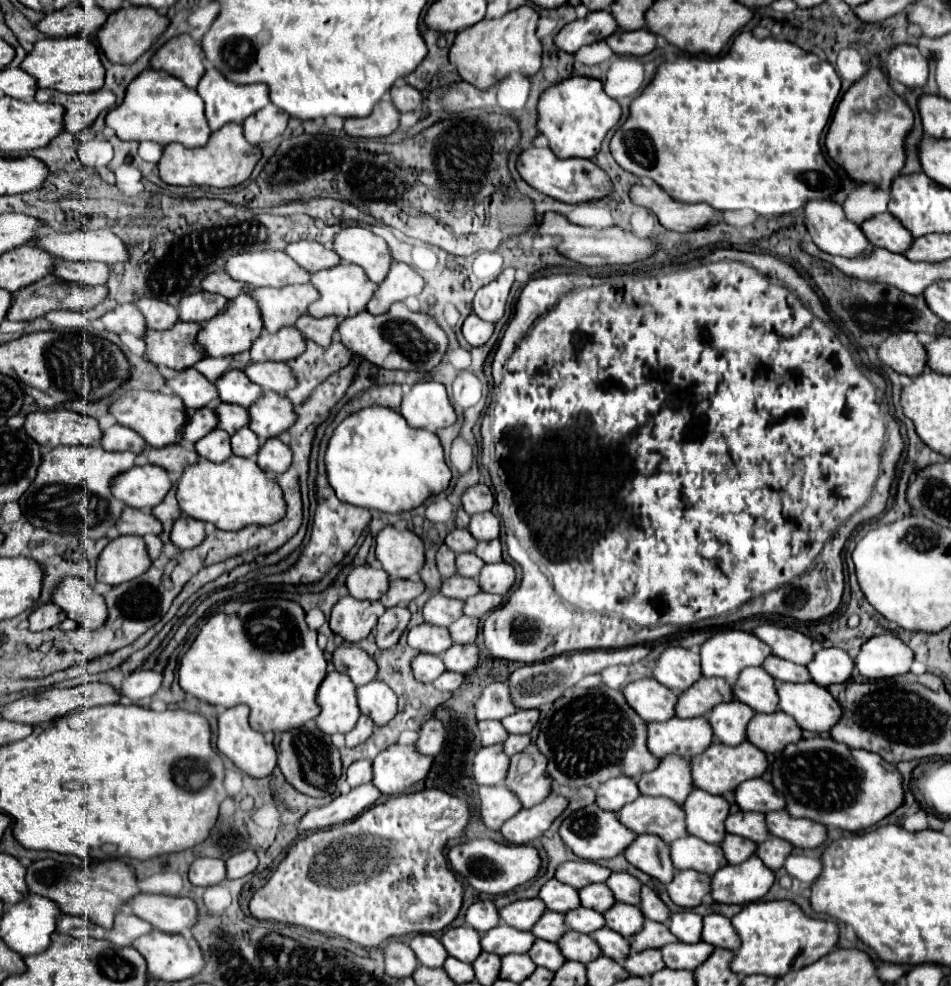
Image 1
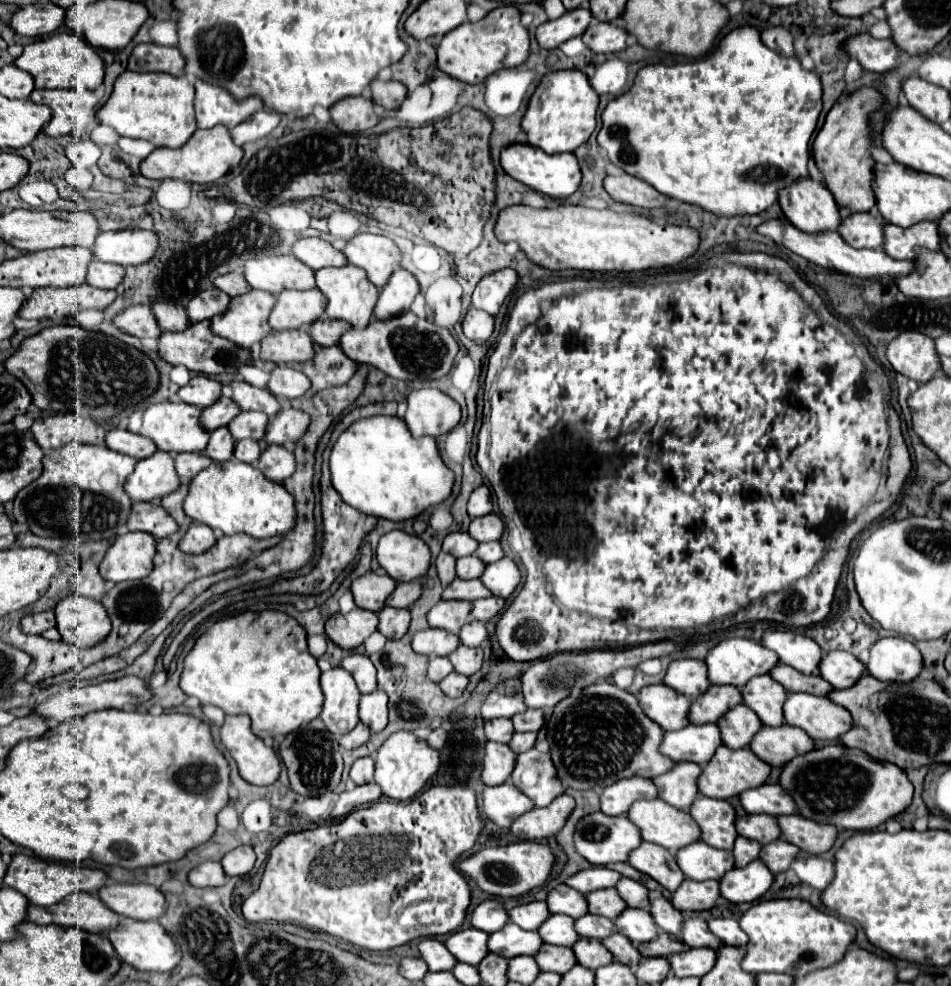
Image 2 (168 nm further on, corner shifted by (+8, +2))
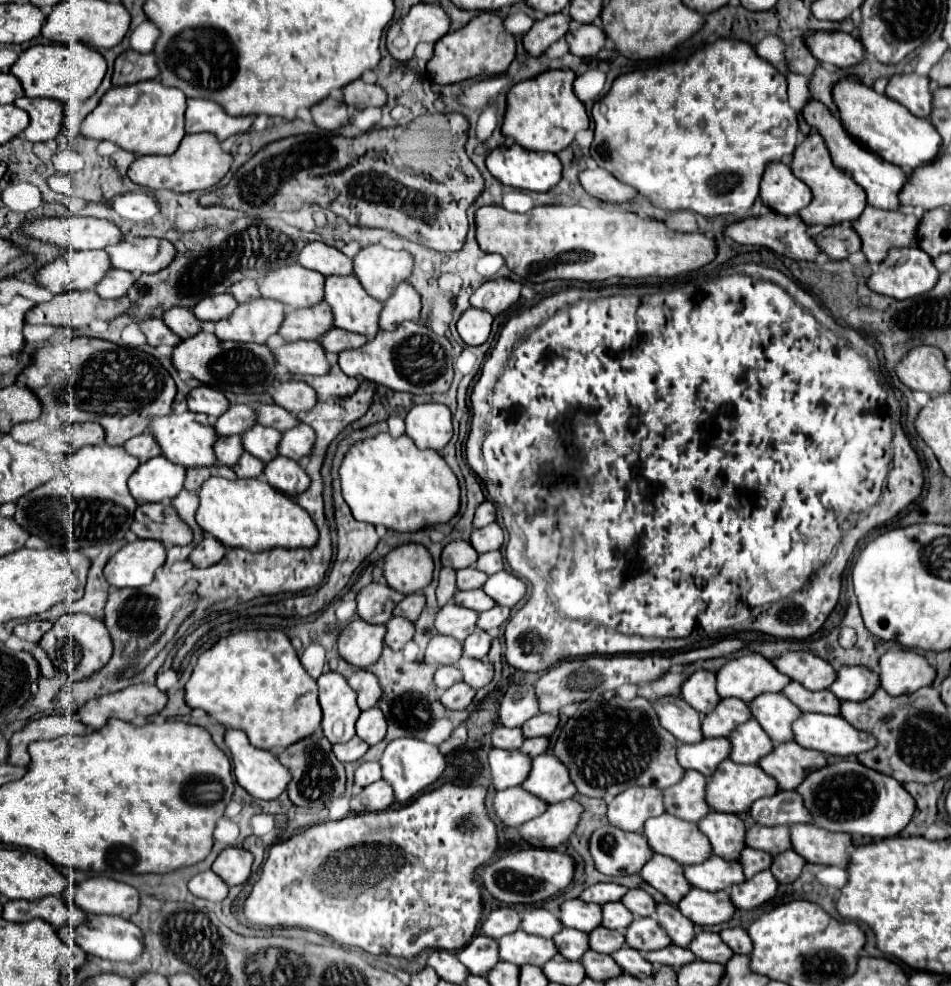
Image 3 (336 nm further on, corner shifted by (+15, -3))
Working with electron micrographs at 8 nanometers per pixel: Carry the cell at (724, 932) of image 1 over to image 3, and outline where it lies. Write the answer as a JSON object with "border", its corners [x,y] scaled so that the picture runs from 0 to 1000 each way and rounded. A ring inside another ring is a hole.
{"border":[[[779,940],[760,942],[756,948],[758,948],[758,952],[760,952],[769,962],[771,962],[771,967],[783,967],[783,969],[788,969],[788,965],[792,962],[785,944],[779,942]]]}

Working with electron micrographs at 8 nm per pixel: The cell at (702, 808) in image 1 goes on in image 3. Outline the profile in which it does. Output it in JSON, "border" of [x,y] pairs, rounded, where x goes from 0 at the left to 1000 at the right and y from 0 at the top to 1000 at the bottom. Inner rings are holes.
{"border":[[[748,823],[733,833],[733,839],[748,853],[752,867],[760,871],[777,871],[777,865],[783,859],[783,837],[775,827]]]}

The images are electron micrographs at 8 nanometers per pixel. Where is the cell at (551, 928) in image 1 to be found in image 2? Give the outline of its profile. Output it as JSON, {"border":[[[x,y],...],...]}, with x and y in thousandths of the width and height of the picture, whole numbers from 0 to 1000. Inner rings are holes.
{"border":[[[580,927],[570,939],[568,939],[568,949],[572,951],[572,955],[576,957],[585,957],[585,959],[604,959],[606,953],[610,953],[610,947],[604,941],[604,933],[593,929],[593,927]]]}

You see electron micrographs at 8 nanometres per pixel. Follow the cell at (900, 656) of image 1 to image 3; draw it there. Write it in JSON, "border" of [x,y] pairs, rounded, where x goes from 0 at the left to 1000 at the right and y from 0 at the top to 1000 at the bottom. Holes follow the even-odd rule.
{"border":[[[943,658],[924,668],[924,691],[935,705],[960,703],[983,689],[983,678],[971,664]]]}

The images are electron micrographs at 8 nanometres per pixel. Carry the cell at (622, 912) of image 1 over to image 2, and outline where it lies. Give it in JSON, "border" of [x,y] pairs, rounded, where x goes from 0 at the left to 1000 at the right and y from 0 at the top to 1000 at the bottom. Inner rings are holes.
{"border":[[[658,921],[646,933],[646,939],[648,939],[648,945],[656,947],[658,951],[662,951],[667,957],[683,955],[683,953],[694,949],[694,941],[686,933],[683,925],[681,923],[673,923],[673,921]]]}

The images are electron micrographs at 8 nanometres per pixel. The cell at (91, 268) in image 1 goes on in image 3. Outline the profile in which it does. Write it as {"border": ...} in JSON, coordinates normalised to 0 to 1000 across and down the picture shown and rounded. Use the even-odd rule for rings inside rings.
{"border":[[[115,273],[110,277],[110,283],[106,283],[106,287],[102,287],[100,295],[108,303],[123,303],[134,297],[134,293],[140,289],[140,285],[142,285],[140,277],[127,275],[127,273]]]}

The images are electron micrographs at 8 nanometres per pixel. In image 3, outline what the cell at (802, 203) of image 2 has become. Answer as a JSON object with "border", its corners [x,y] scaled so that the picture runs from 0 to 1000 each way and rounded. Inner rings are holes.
{"border":[[[809,165],[800,184],[800,202],[811,214],[838,218],[855,202],[853,192],[838,182],[825,165]]]}

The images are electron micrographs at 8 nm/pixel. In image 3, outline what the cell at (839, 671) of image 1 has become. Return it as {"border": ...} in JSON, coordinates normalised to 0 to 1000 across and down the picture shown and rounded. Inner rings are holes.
{"border":[[[886,674],[880,678],[880,689],[872,697],[880,709],[891,709],[891,711],[907,711],[916,707],[916,703],[924,697],[924,687],[922,683],[914,681],[907,674]]]}

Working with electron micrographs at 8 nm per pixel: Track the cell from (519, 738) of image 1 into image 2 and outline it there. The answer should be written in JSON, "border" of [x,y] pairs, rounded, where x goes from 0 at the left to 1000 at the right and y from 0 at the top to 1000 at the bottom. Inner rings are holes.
{"border":[[[557,742],[557,744],[540,744],[540,748],[538,748],[538,753],[534,755],[543,765],[547,765],[547,763],[553,763],[553,761],[557,761],[562,755],[564,755],[564,742]]]}

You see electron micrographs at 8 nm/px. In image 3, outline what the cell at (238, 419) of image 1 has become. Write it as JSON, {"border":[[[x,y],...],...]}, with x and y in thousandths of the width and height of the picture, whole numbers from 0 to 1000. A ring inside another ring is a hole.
{"border":[[[266,431],[264,435],[260,435],[253,441],[256,453],[260,459],[268,461],[270,466],[274,466],[277,470],[281,470],[283,466],[289,466],[291,459],[291,449],[295,445],[295,439],[287,433],[277,433],[277,431]]]}

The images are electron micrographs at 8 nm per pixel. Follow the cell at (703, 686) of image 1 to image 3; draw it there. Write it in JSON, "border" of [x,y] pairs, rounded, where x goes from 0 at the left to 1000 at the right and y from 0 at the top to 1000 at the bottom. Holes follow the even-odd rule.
{"border":[[[758,709],[754,717],[737,729],[739,747],[764,747],[777,733],[790,727],[790,721],[779,709]]]}

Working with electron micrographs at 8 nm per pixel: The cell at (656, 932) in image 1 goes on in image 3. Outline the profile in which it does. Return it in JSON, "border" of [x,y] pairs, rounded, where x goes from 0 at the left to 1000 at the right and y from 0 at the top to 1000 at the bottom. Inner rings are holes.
{"border":[[[701,958],[699,962],[691,962],[691,965],[682,965],[678,967],[678,973],[682,973],[682,977],[687,977],[687,981],[693,979],[703,979],[708,983],[714,983],[720,977],[731,975],[731,969],[720,962],[720,960],[712,960],[712,958]]]}

